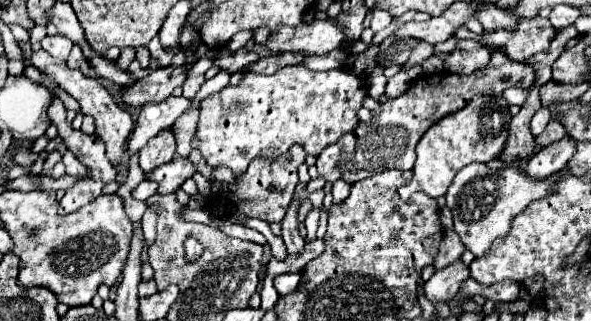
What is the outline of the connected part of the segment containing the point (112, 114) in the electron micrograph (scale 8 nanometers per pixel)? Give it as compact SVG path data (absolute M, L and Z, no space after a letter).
M40 49L40 51L34 51L34 53L30 55L30 61L24 63L24 67L28 67L28 65L36 67L36 69L38 69L40 73L44 73L44 75L50 75L68 95L72 95L72 97L80 103L80 111L82 111L84 115L94 117L96 135L106 143L106 155L108 155L108 159L110 159L112 163L118 163L120 157L124 155L124 145L126 145L128 135L132 133L132 127L134 127L134 121L132 121L130 113L124 111L120 105L116 105L114 99L112 99L112 95L110 95L96 79L86 77L86 75L82 75L80 71L70 71L64 61L52 59L52 57L46 55L46 51L42 51L42 49Z

